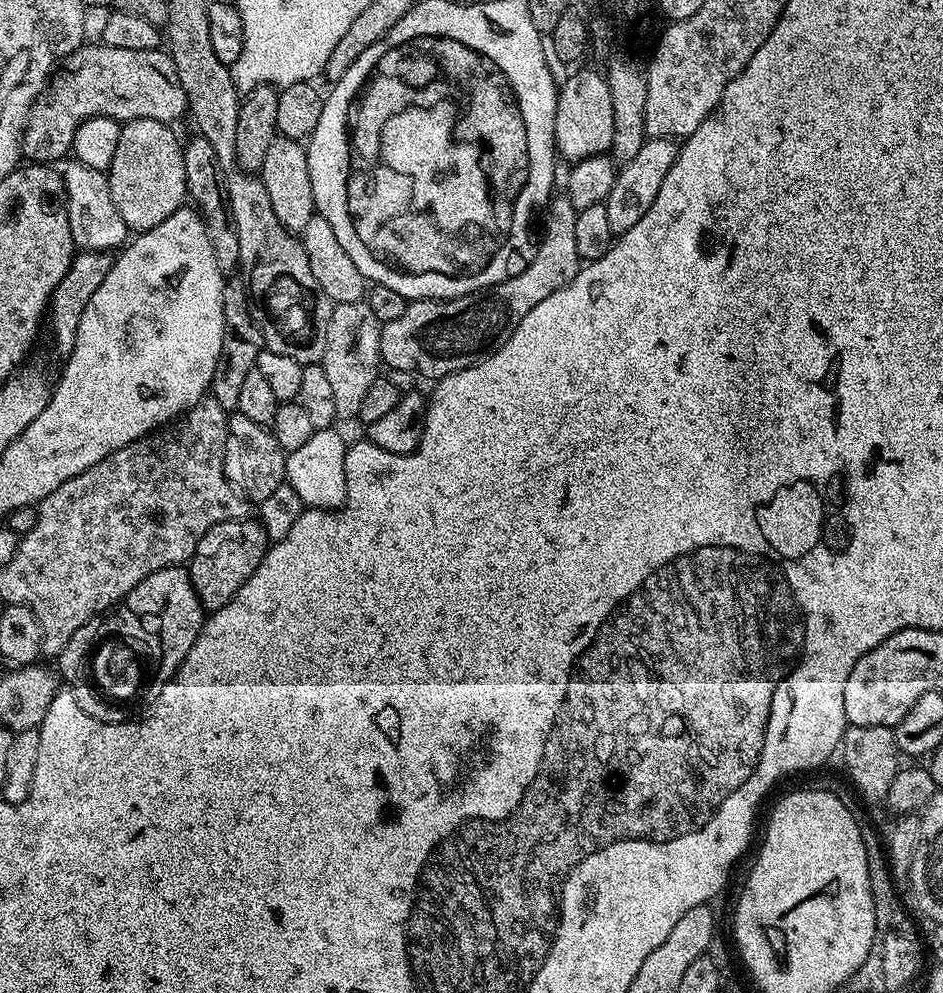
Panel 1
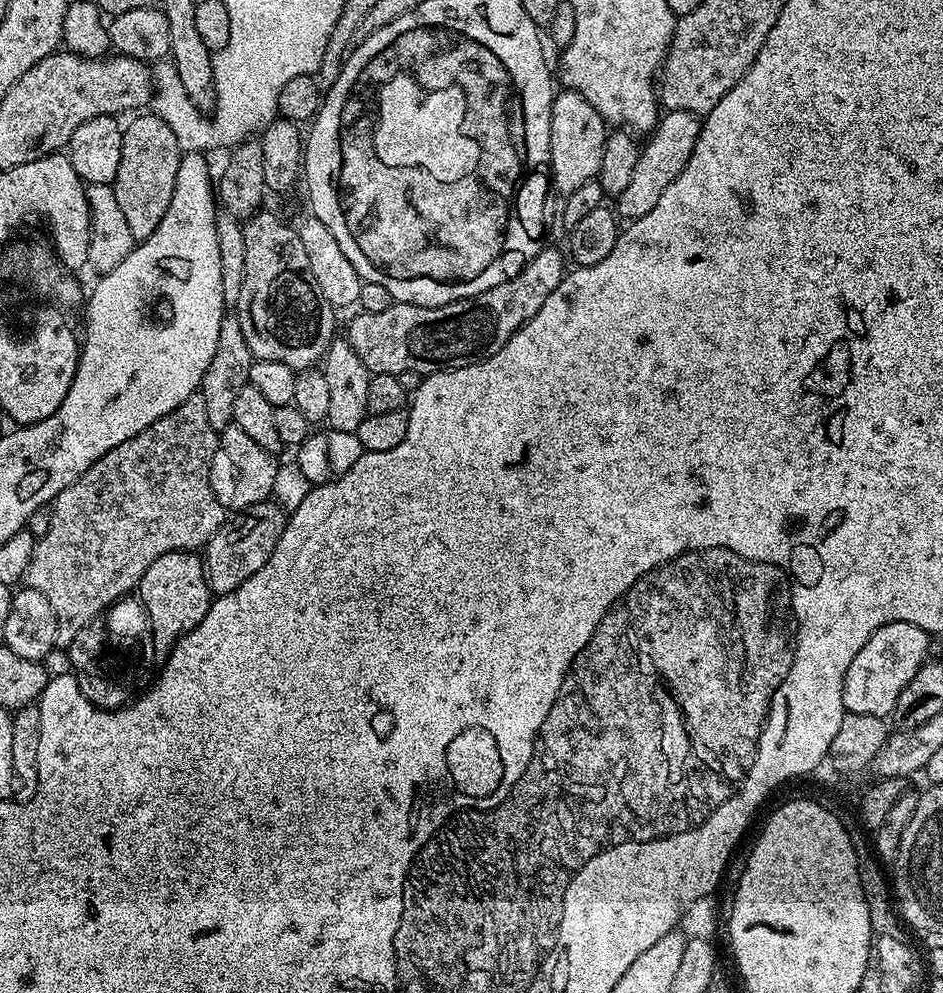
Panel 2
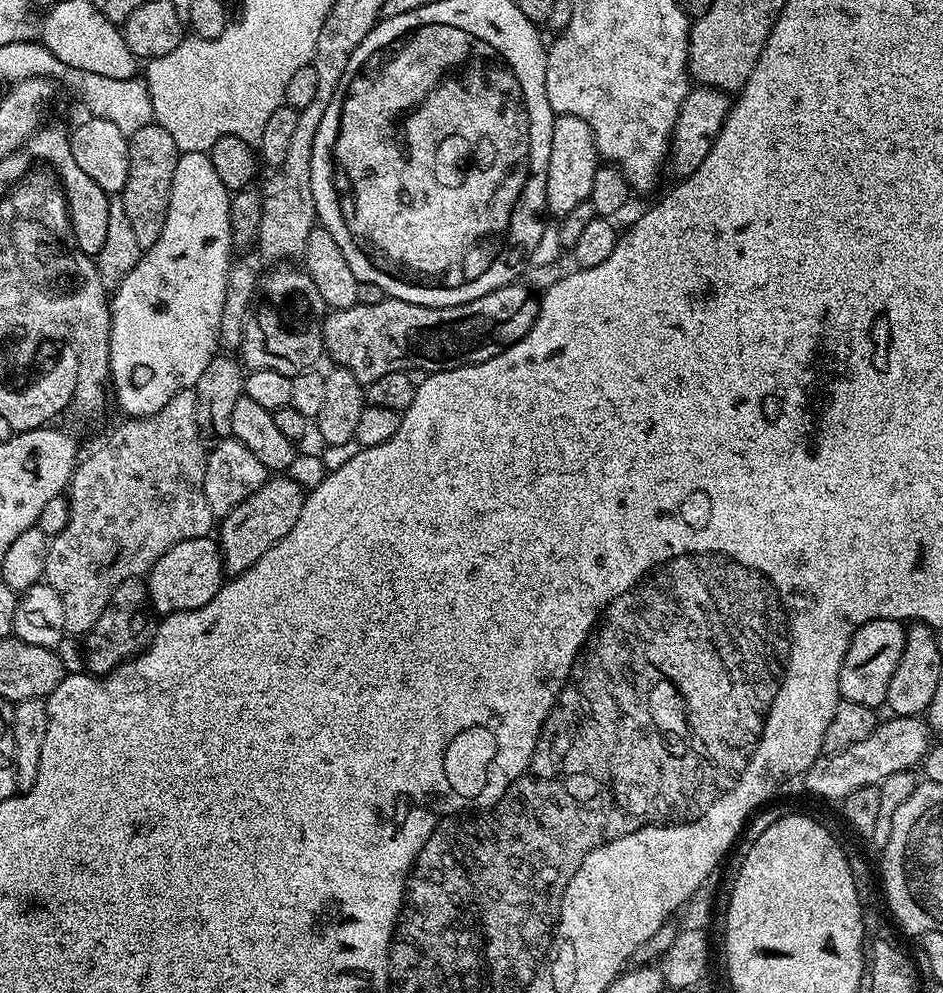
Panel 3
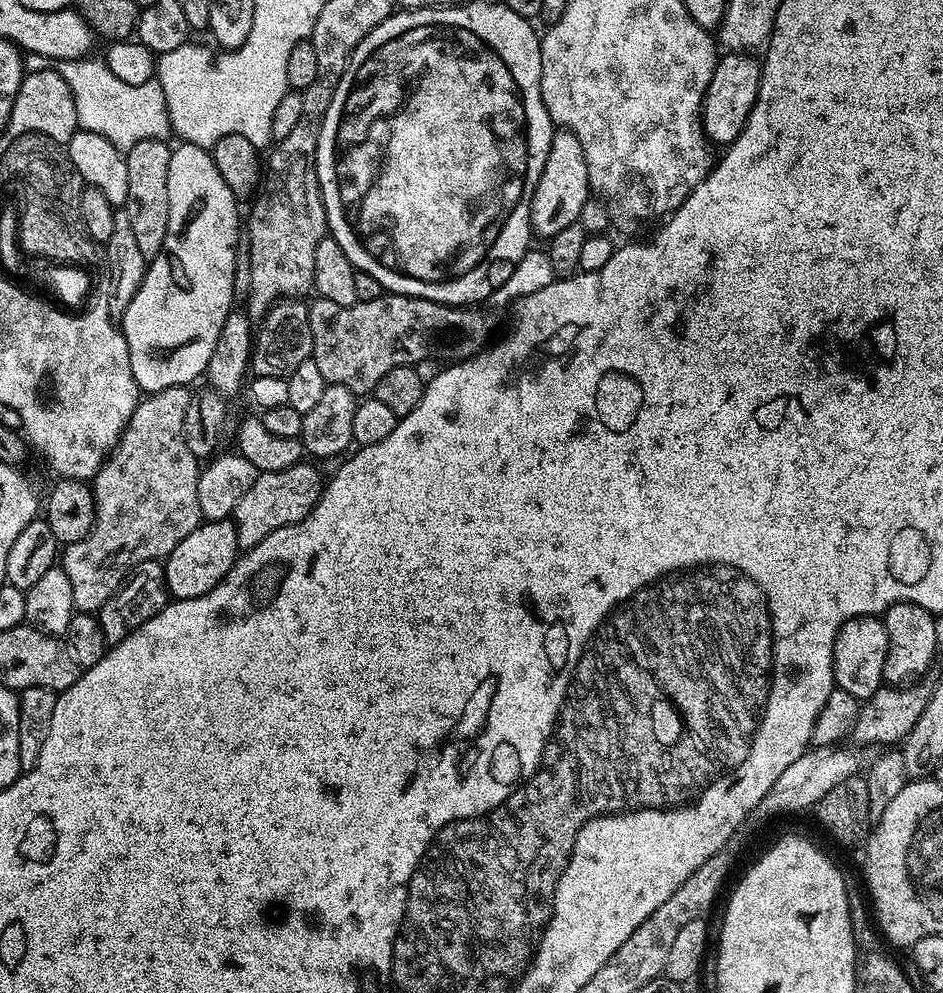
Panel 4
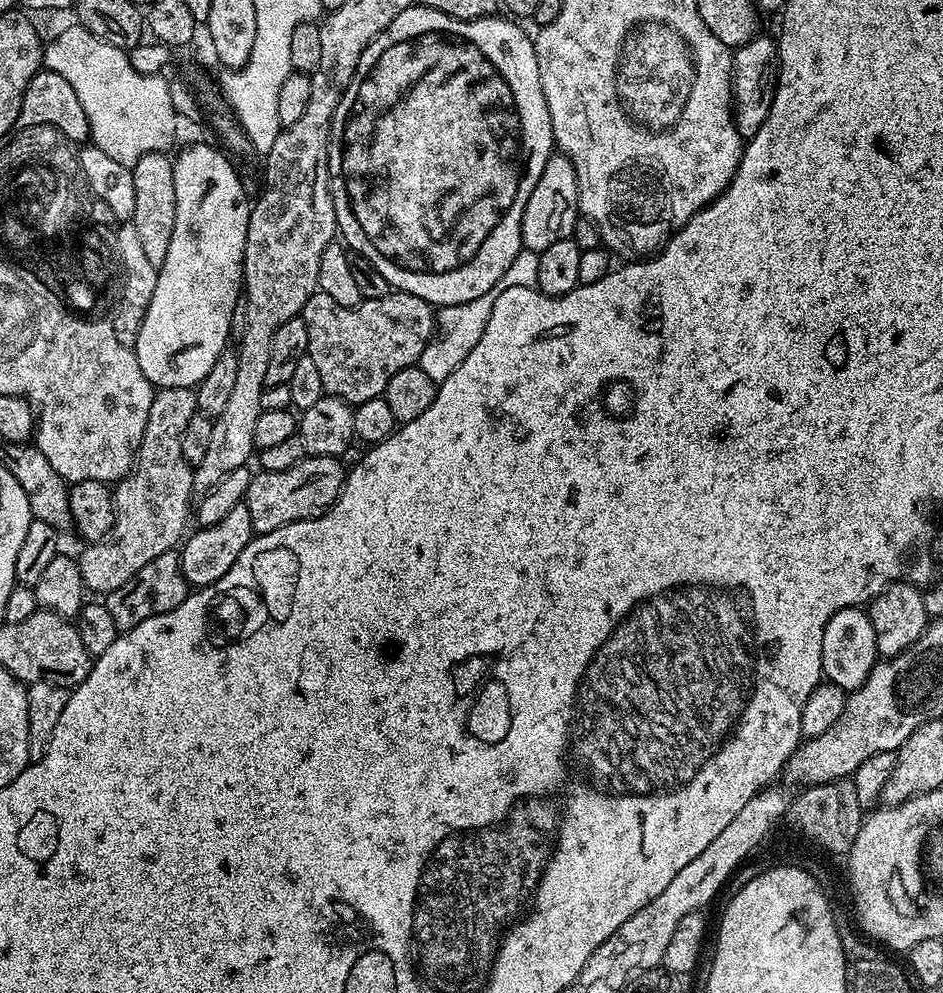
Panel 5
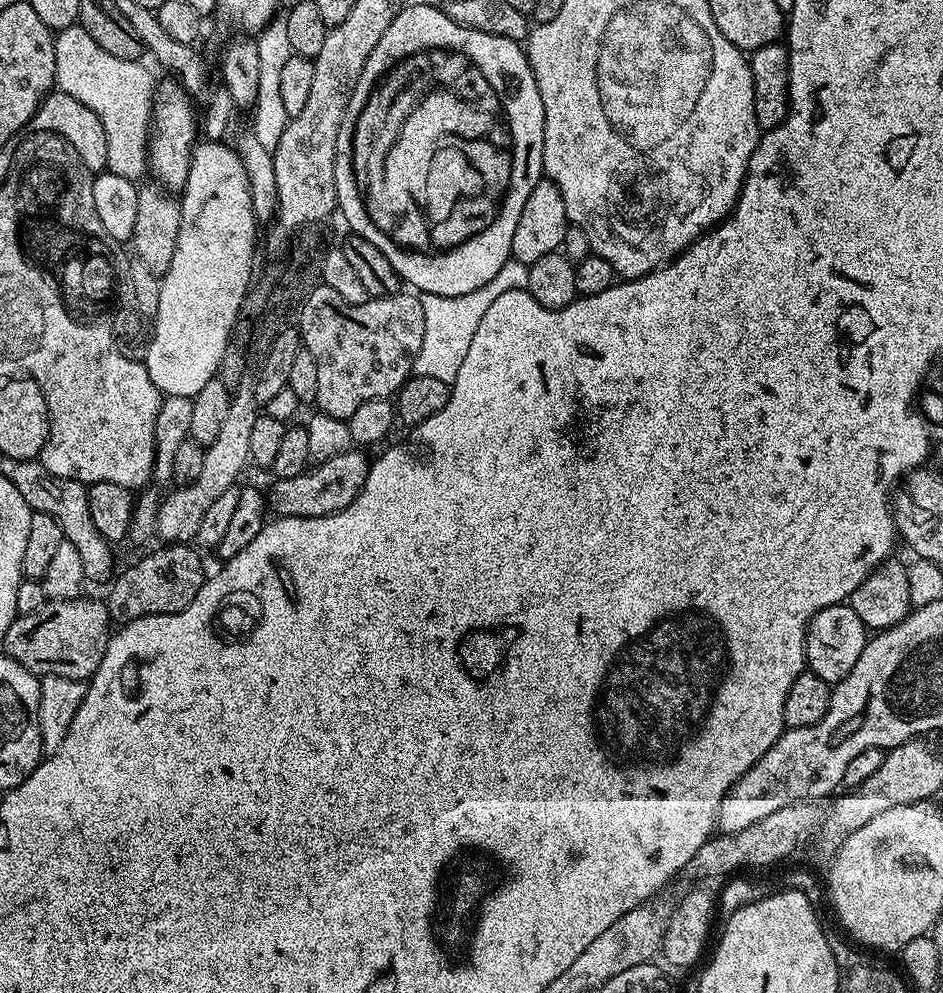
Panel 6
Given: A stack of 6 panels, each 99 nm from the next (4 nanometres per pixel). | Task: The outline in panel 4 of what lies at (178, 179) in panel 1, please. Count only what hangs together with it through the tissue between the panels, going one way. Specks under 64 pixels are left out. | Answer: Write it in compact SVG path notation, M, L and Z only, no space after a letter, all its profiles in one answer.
M147 140L127 149L130 170L130 200L136 209L130 215L134 226L134 242L145 260L152 261L166 242L166 226L170 222L170 198L166 195L166 170L170 170L172 148L168 140Z

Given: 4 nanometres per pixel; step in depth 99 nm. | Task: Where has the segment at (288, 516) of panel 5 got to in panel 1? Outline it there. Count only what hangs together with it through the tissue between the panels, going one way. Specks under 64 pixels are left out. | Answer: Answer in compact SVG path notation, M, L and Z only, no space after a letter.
M241 518L215 524L207 536L202 538L202 542L198 542L196 553L186 565L200 605L209 613L217 612L222 606L226 606L226 602L230 602L230 598L234 598L234 594L242 590L250 574L258 570L269 547L268 535L259 519Z

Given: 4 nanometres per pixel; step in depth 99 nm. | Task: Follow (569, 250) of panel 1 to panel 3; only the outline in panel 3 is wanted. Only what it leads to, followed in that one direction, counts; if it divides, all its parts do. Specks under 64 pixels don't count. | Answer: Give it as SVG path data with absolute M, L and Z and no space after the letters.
M510 282L505 288L496 288L490 294L482 294L482 298L474 298L470 302L462 302L458 306L442 306L435 308L434 306L418 306L410 302L402 302L401 300L393 300L385 298L382 302L374 302L374 306L366 306L365 304L356 304L352 308L337 308L329 311L324 317L324 350L327 359L332 359L333 365L350 370L350 374L354 374L354 378L358 378L358 382L367 386L370 382L374 382L374 378L382 378L382 374L390 374L391 372L409 372L412 368L421 368L429 374L433 372L445 372L446 370L454 370L462 366L470 366L478 362L486 362L490 358L497 356L504 348L514 346L514 342L518 342L526 333L534 326L536 315L540 309L539 303L532 300L533 293L527 287Z

